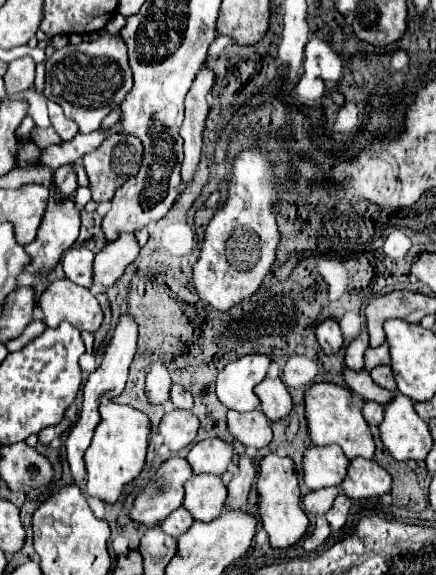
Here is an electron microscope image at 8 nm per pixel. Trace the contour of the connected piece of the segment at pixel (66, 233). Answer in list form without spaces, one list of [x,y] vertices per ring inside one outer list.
[[[68,198],[62,204],[50,200],[36,240],[24,246],[26,254],[30,256],[30,262],[24,266],[24,270],[30,274],[40,274],[44,270],[52,272],[60,256],[78,238],[78,230],[80,212],[76,210],[74,200]]]

